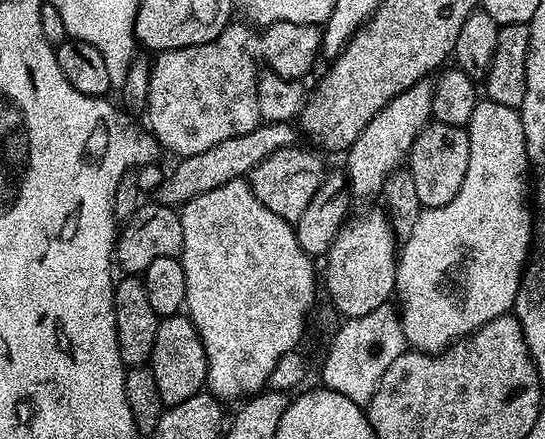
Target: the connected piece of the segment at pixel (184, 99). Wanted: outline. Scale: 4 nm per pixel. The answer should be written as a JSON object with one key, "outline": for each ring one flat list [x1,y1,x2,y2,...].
{"outline":[[236,24,226,27,212,42,163,52,153,61,150,70,150,93,145,107,145,111,150,112,149,131,165,151,167,148,168,151,175,152,175,157,185,158,192,154,200,154,224,139,239,136,244,130,253,129,259,123,254,93,254,55,258,52,258,40,244,25]]}

